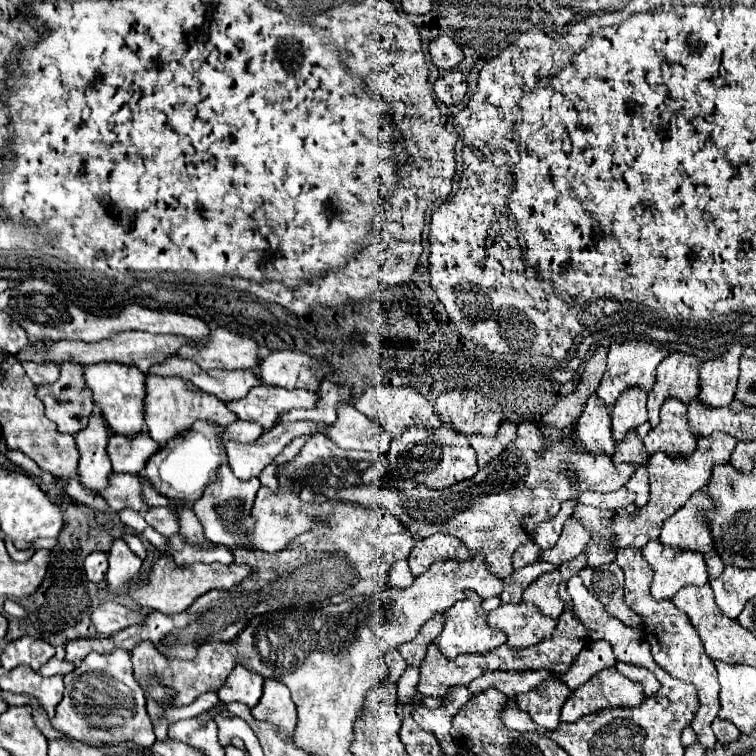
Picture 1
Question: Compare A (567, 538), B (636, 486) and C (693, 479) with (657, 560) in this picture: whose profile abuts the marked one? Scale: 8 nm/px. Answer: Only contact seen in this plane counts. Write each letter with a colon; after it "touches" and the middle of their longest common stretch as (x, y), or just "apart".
A: apart
B: apart
C: touches (648, 542)

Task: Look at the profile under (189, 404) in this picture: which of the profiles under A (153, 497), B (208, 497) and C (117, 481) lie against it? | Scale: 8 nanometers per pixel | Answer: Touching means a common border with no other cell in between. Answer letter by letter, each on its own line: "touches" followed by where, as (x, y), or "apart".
A: apart
B: apart
C: apart

